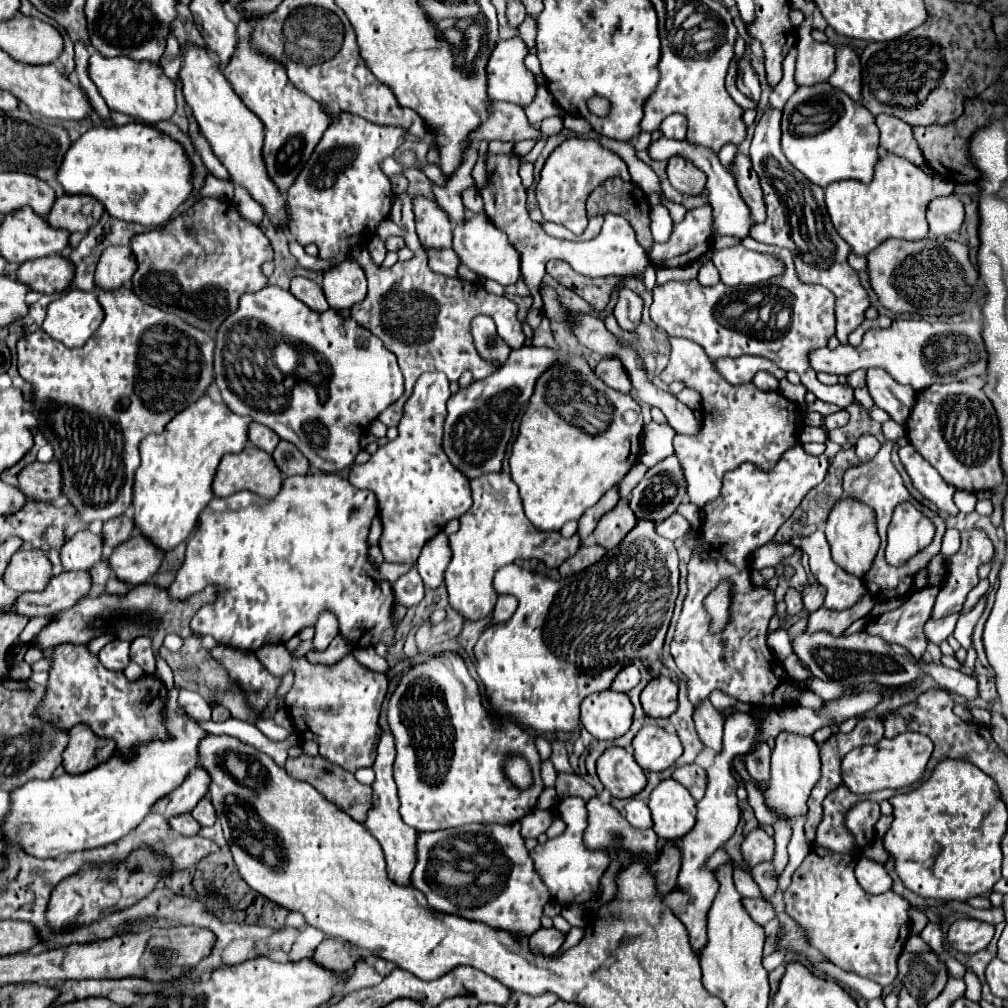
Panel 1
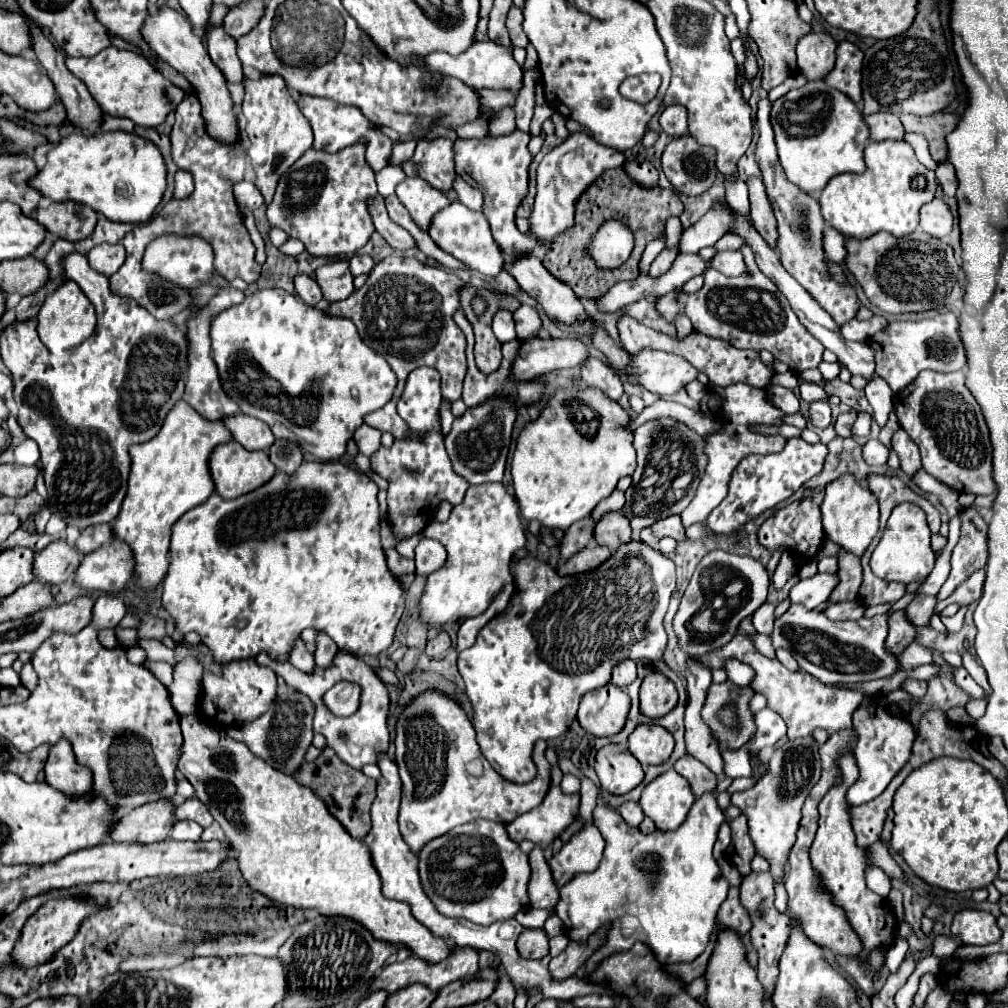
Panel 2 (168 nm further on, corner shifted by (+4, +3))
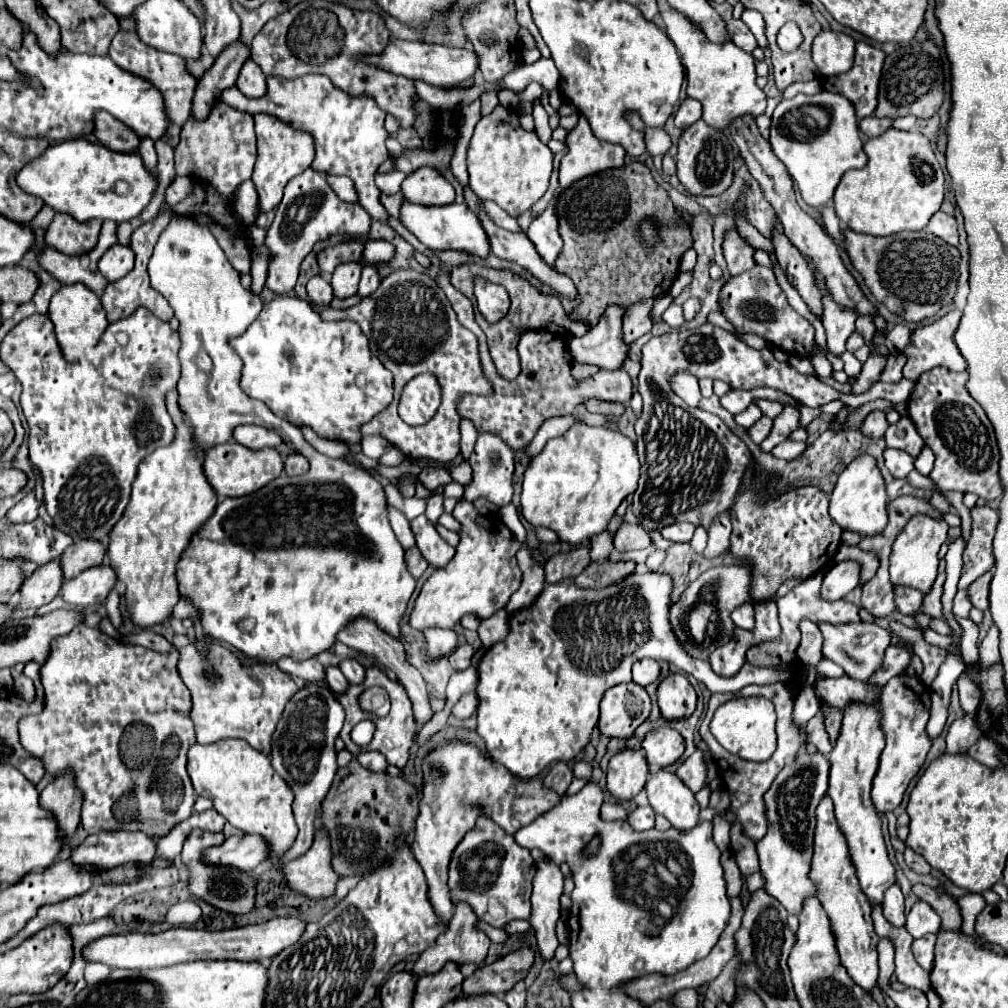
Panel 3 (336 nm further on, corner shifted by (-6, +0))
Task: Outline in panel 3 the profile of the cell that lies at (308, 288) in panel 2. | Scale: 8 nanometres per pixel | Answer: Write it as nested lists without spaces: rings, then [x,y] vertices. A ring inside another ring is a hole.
[[[320,275],[312,277],[312,279],[308,281],[306,289],[308,289],[308,299],[310,299],[310,303],[314,303],[316,307],[328,307],[330,301],[332,301],[332,297],[334,297],[330,283],[324,281]]]

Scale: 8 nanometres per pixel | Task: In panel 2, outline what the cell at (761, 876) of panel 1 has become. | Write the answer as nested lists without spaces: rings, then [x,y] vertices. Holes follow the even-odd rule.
[[[750,872],[744,876],[740,884],[740,902],[748,910],[752,918],[752,944],[758,952],[758,978],[768,994],[772,994],[776,976],[778,976],[778,960],[786,948],[788,936],[790,936],[790,916],[782,914],[774,908],[774,880],[770,872]]]

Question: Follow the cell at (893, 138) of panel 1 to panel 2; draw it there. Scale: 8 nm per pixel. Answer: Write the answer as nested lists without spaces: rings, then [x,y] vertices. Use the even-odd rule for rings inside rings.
[[[876,112],[866,116],[866,124],[870,126],[870,142],[880,140],[904,140],[904,126],[898,116],[890,112]]]

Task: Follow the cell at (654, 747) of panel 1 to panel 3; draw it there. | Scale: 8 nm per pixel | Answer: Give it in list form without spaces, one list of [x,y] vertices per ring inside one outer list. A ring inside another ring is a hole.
[[[658,727],[644,737],[642,749],[650,765],[668,767],[684,753],[684,739],[672,727]]]

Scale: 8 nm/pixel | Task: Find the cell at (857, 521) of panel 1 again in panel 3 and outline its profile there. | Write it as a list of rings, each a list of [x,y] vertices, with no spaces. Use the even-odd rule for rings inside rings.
[[[858,455],[838,477],[838,483],[832,491],[830,499],[830,517],[848,531],[856,531],[860,535],[876,535],[880,533],[888,523],[888,495],[886,485],[882,479],[882,473],[876,465],[876,459],[872,455]]]

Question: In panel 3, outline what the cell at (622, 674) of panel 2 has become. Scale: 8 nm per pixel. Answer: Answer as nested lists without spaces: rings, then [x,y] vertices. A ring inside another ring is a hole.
[[[640,659],[632,667],[632,681],[642,687],[654,683],[658,679],[658,675],[660,675],[660,665],[654,659]]]

